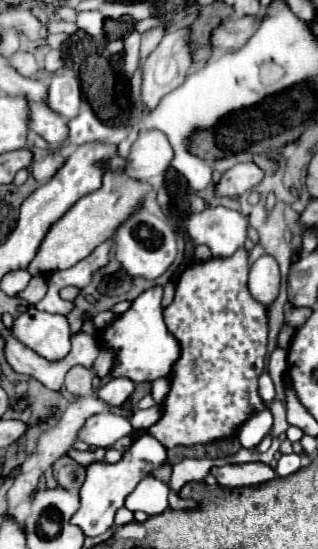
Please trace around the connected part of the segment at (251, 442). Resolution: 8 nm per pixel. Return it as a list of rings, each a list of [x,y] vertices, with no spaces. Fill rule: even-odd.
[[[266,407],[262,411],[256,411],[256,413],[248,415],[248,421],[244,421],[238,429],[238,439],[244,447],[254,449],[268,435],[270,429],[272,429],[272,413]]]

